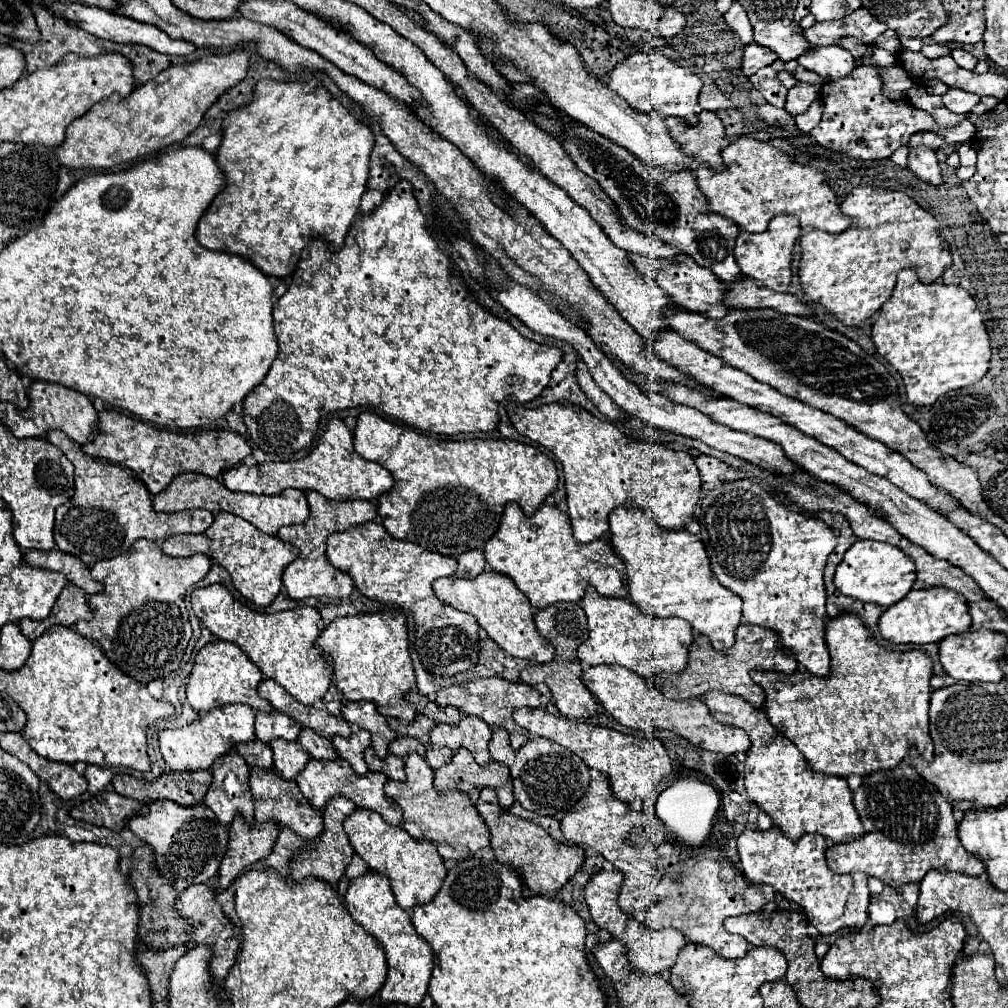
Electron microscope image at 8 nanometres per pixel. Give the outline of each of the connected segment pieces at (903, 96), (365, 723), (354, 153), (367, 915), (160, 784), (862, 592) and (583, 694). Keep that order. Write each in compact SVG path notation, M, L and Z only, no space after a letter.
M868 61L866 65L876 67L882 79L882 93L890 99L890 101L908 101L908 89L914 85L912 79L908 77L908 73L900 67L900 65L886 65L886 67L878 67L874 61Z
M346 701L342 705L342 717L350 721L352 725L364 727L372 735L372 749L376 751L378 757L386 757L388 753L388 743L398 737L394 731L388 727L386 717L382 717L376 711L376 705L370 701Z
M262 79L256 83L254 91L252 91L252 101L244 107L238 107L234 111L230 111L224 119L222 125L222 145L216 153L216 159L220 163L220 167L224 169L226 175L226 189L212 201L212 205L208 207L208 211L204 213L204 217L198 223L198 231L196 231L196 239L202 247L206 249L214 249L214 251L226 251L230 255L240 255L248 261L252 261L260 271L264 271L266 275L274 275L274 277L284 277L290 275L296 269L296 263L300 258L301 251L306 247L306 243L316 237L322 235L328 243L330 249L340 249L344 243L344 237L348 233L348 227L352 225L358 207L360 207L360 199L366 191L366 183L368 183L368 171L370 171L370 151L374 147L374 131L372 127L368 127L366 123L362 123L358 117L354 117L350 113L348 107L344 107L338 99L334 99L330 95L330 91L318 81L276 81L276 79Z
M368 869L364 875L350 881L350 887L344 895L346 907L356 923L362 923L362 927L372 933L384 947L386 959L388 959L388 975L378 991L378 999L382 1003L404 1003L418 1007L422 997L428 991L428 981L432 973L432 947L416 933L410 915L396 903L390 881L386 875L376 873Z
M208 769L202 771L166 771L154 781L140 781L132 775L114 775L112 787L124 797L138 799L150 805L156 799L172 799L184 807L190 807L204 799L212 781Z
M858 539L846 551L846 557L842 559L834 575L834 585L838 587L838 591L864 603L876 603L884 609L898 603L906 593L910 593L914 581L916 581L916 567L902 549L870 539Z
M554 603L548 609L536 611L534 615L536 627L542 637L550 639L552 645L556 647L556 655L550 663L538 663L538 665L528 665L522 669L520 677L524 683L536 685L536 683L546 683L552 691L554 705L558 711L570 719L580 719L580 717L592 717L596 715L596 699L590 695L590 691L584 687L580 675L582 667L576 657L576 649L584 643L588 637L588 627L586 627L586 615L584 609L578 603Z

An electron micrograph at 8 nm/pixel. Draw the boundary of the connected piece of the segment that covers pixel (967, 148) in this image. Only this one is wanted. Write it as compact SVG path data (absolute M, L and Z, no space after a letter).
M962 143L958 155L960 155L960 165L976 165L976 151L972 149L970 143Z

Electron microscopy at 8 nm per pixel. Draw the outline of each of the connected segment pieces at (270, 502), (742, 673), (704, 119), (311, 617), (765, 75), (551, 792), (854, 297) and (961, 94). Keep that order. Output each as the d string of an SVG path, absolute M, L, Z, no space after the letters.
M180 473L174 481L154 495L154 509L156 511L182 511L182 509L208 509L214 515L218 511L230 511L258 527L268 535L276 535L280 527L300 523L308 517L308 501L304 491L298 489L284 489L280 495L252 495L252 493L236 493L226 489L218 479L202 475L202 473Z
M740 623L736 629L736 643L728 651L716 651L710 645L710 639L706 635L698 635L690 645L690 657L688 667L682 673L660 673L652 681L654 685L668 697L668 699L688 699L688 697L702 697L706 691L716 689L722 693L732 693L748 699L754 707L762 707L766 701L766 695L762 687L758 687L750 673L752 671L782 671L782 673L794 673L798 663L794 655L790 657L790 649L784 647L776 635L776 631Z
M702 111L698 125L686 125L678 117L668 117L666 125L670 129L670 135L686 149L686 153L698 153L700 161L706 161L712 165L714 171L724 169L724 161L720 157L722 145L726 143L724 137L724 125L720 117L714 111Z
M214 583L192 591L192 609L216 639L238 643L252 663L260 667L264 677L278 681L300 703L314 705L328 691L332 681L332 659L316 647L316 639L320 635L320 613L316 607L260 613L234 599L234 595L224 585Z
M764 67L750 77L750 83L764 95L764 99L774 107L784 107L786 103L786 87L778 79L778 71L774 67Z
M494 729L488 749L494 761L510 767L514 797L524 809L536 811L540 815L552 815L560 821L588 789L590 773L586 763L576 753L550 739L534 737L520 749L512 749L506 729Z
M860 185L850 195L844 197L840 209L852 217L852 225L834 235L828 231L812 229L800 237L802 261L800 261L800 281L804 293L814 301L824 305L832 315L836 315L846 325L858 325L864 319L870 319L892 295L896 285L896 275L900 269L914 267L920 273L924 283L936 281L950 267L950 247L942 237L940 225L932 213L924 211L914 199L902 191L890 191L884 187Z
M950 89L946 95L942 95L942 101L944 101L944 107L950 109L952 113L966 115L974 109L974 105L980 101L980 97L966 93L962 89Z

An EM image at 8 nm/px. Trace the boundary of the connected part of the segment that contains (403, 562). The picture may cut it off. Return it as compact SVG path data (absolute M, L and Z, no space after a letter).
M368 521L362 525L354 525L348 527L348 531L338 531L332 533L328 537L328 561L338 567L340 571L346 571L356 587L362 591L362 595L382 601L382 603L390 603L394 607L398 607L404 613L410 613L416 621L416 651L418 657L424 665L424 671L414 669L416 671L416 683L418 683L418 691L422 691L426 697L434 697L436 689L442 687L450 687L456 683L456 673L460 671L468 671L476 665L478 661L478 621L464 611L458 611L442 601L436 599L434 591L432 591L432 583L438 577L450 577L456 573L456 559L442 555L442 553L434 553L434 551L426 551L416 543L410 541L402 541L402 539L394 539L384 525L376 523L376 521Z

